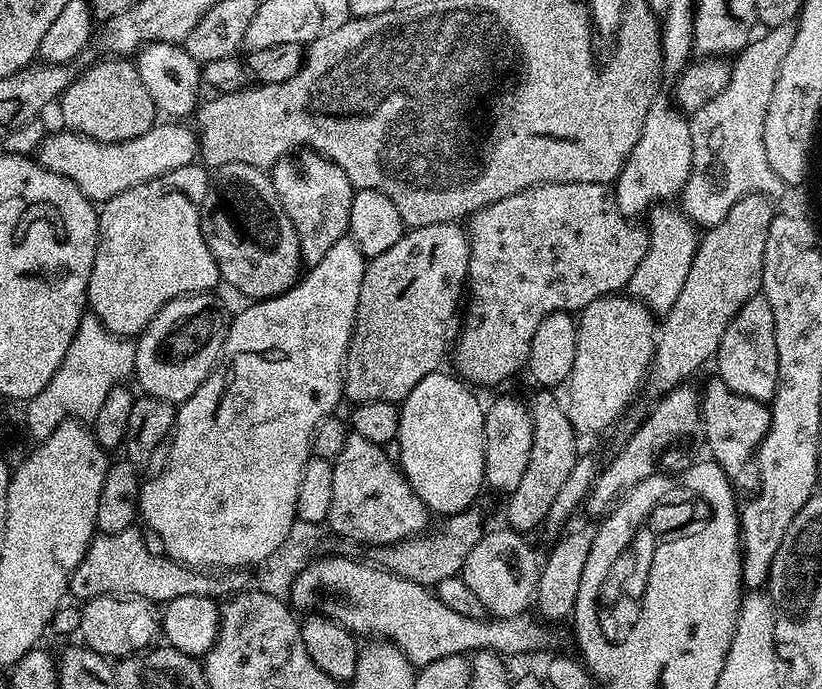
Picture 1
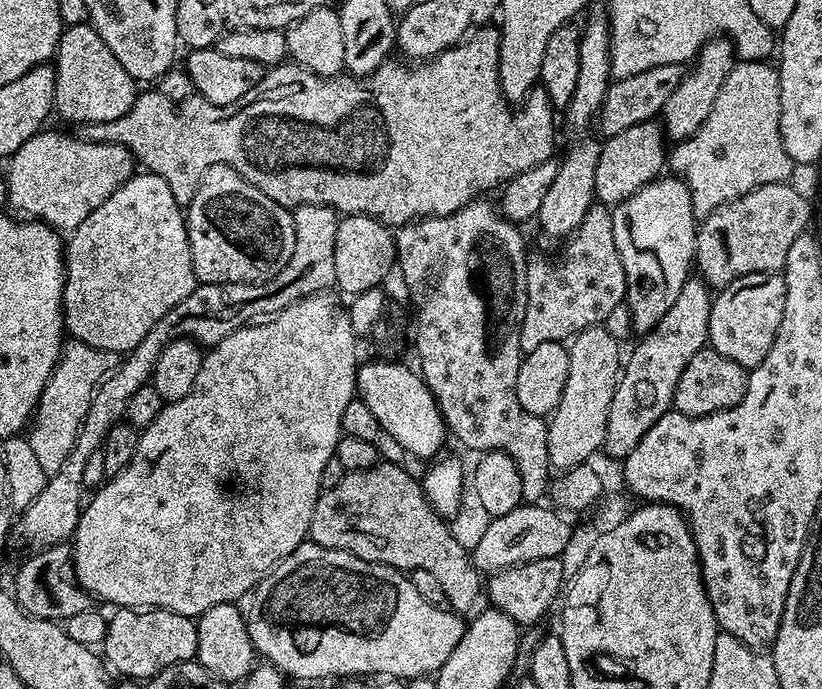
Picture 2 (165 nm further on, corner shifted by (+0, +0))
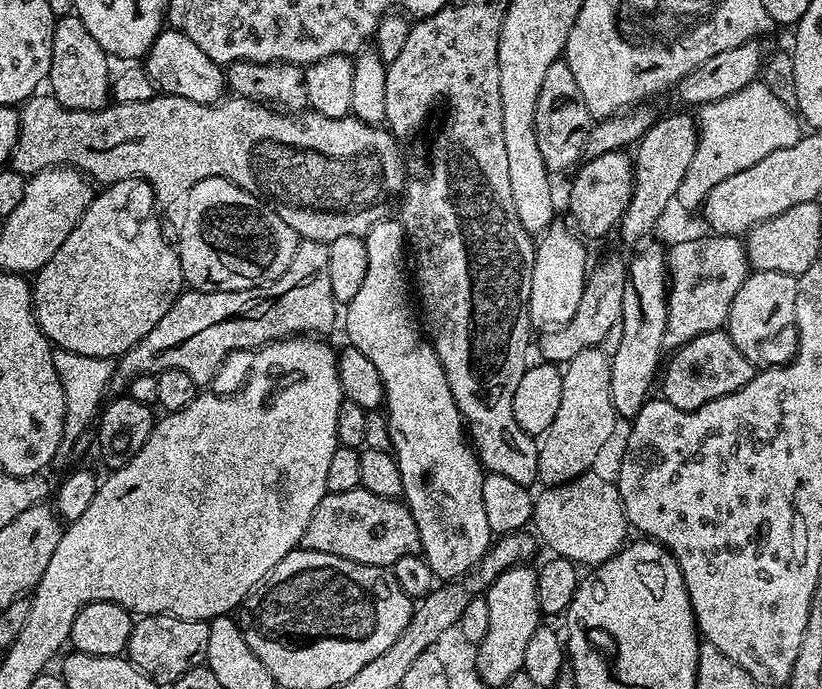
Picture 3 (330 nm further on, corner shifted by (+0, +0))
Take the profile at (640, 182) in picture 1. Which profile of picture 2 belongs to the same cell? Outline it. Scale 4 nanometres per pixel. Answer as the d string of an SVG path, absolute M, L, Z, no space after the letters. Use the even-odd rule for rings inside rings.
M661 175L615 205L612 208L612 221L614 246L618 246L618 254L622 258L622 270L628 283L626 303L632 315L632 325L637 333L643 334L650 331L664 317L670 306L674 306L678 294L682 294L682 286L690 279L691 272L688 271L693 271L698 217L692 209L692 191L680 176Z

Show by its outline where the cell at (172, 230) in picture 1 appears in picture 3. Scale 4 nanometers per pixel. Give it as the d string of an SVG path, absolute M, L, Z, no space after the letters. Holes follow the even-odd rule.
M139 178L134 180L119 180L107 185L103 190L97 191L92 197L89 208L82 214L81 220L74 226L70 236L66 238L62 246L58 247L57 253L42 268L35 273L32 284L32 305L36 309L36 321L44 332L44 337L56 348L70 350L74 354L86 354L87 356L107 356L109 358L119 358L125 352L129 352L162 318L166 315L166 310L174 306L174 302L179 298L180 293L185 291L184 275L180 265L180 254L175 247L168 245L168 240L164 237L164 232L160 229L160 220L156 217L156 207L158 201L152 187L145 180Z

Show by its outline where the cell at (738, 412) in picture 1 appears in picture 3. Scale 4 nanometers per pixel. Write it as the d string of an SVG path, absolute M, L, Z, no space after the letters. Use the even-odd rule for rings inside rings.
M724 330L702 334L675 349L669 356L672 357L669 360L667 357L662 368L662 398L670 402L670 406L683 412L693 412L706 406L706 402L714 402L726 394L742 390L742 386L750 383L754 375L753 361L744 356L738 346L734 346L734 342Z

